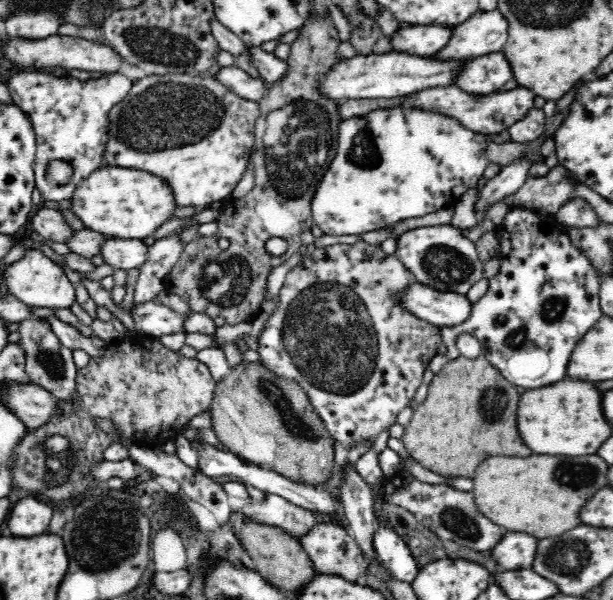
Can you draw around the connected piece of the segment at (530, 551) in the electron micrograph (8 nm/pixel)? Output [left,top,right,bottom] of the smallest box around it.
[492,532,538,570]

